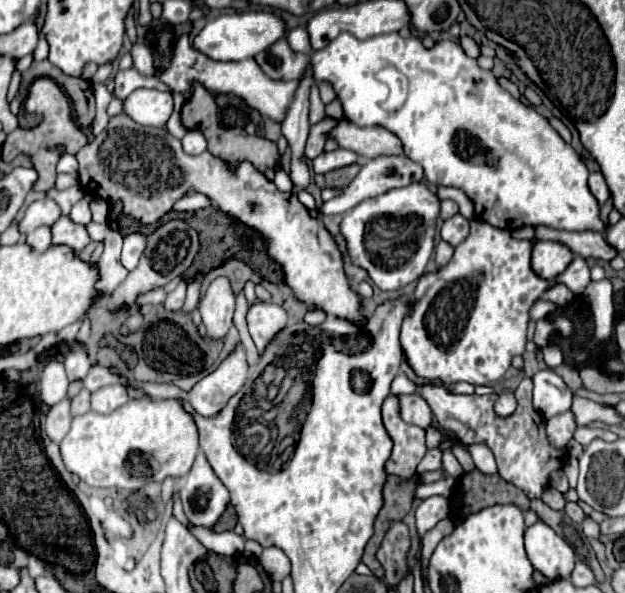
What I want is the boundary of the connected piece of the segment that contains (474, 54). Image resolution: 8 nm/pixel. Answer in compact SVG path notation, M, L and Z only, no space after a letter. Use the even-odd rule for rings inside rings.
M461 36L459 39L459 43L461 43L462 49L466 53L467 56L477 59L480 55L480 47L478 44L469 36Z

